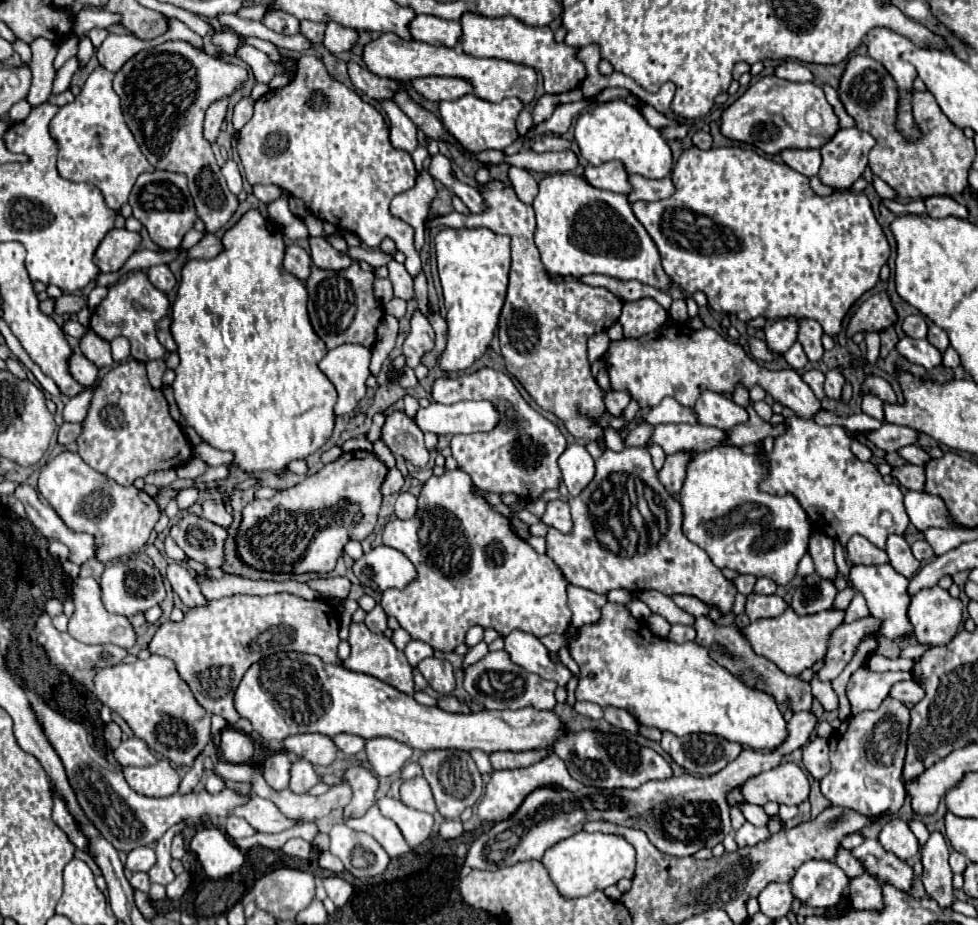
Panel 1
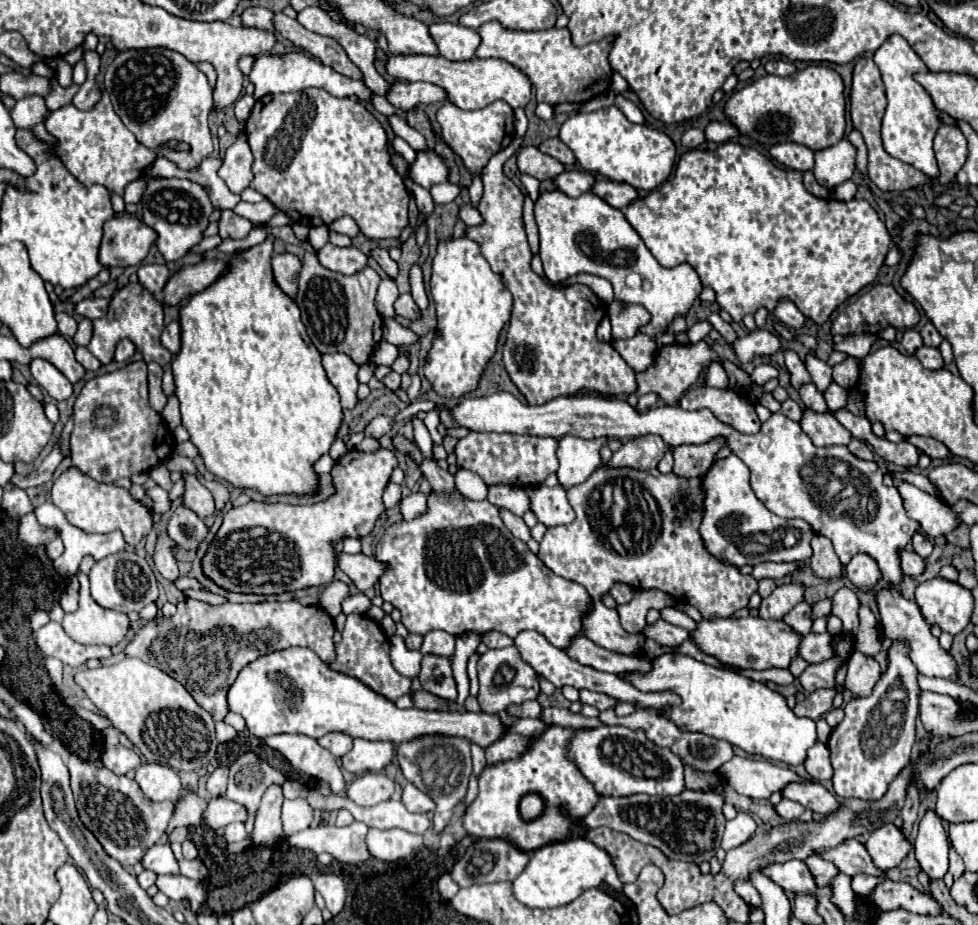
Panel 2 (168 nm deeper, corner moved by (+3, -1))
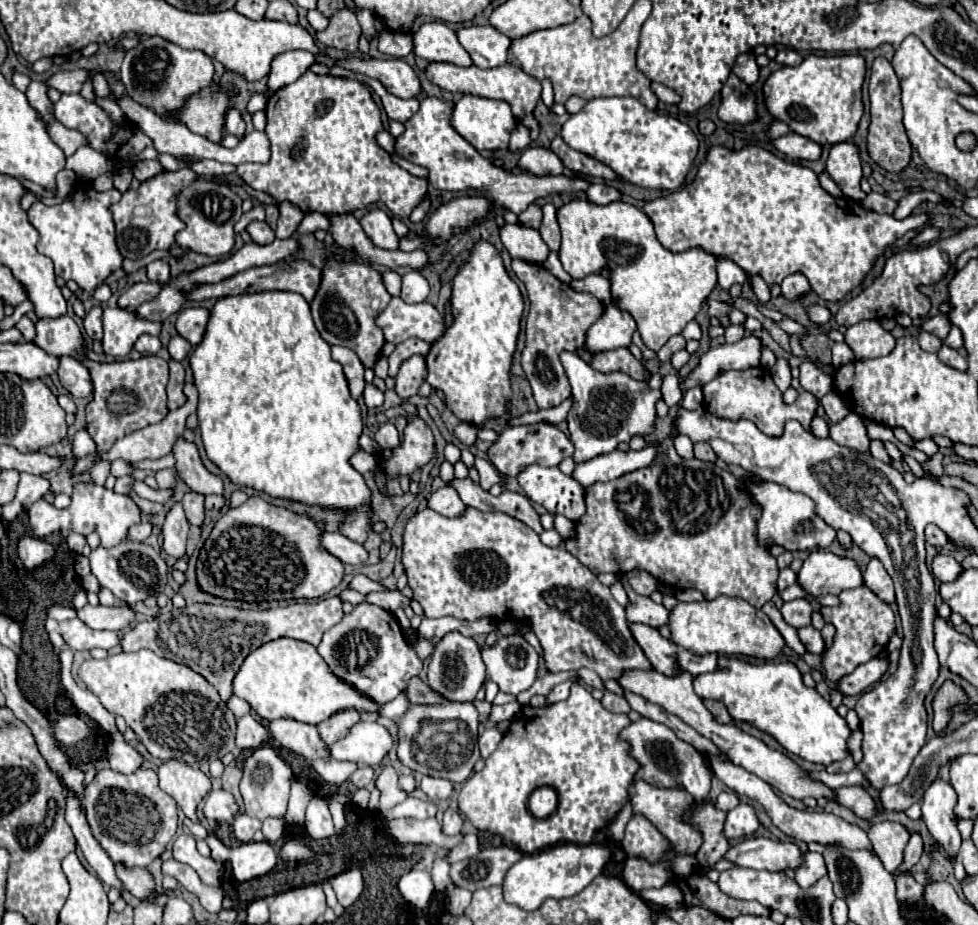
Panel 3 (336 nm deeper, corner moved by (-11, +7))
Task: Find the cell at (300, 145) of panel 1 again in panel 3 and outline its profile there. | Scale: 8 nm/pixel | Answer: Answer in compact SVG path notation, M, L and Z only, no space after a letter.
M306 72L294 84L288 84L270 96L266 118L266 134L272 142L272 156L268 164L244 164L236 168L242 180L256 192L266 192L278 202L288 200L304 214L348 214L370 204L384 204L398 218L408 218L412 210L426 198L428 178L418 178L402 170L390 160L388 152L376 144L374 136L382 130L382 120L380 108L372 100L366 84L350 78L336 78L330 74L318 76L314 72Z

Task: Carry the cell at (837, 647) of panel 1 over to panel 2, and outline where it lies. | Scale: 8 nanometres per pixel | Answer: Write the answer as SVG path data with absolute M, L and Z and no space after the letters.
M810 632L800 642L800 656L808 664L820 664L824 660L830 660L832 658L832 640L834 640L834 636L830 632L824 632L824 634Z

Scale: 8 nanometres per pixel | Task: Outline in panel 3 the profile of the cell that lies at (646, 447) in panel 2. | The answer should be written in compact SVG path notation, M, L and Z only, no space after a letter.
M658 444L646 446L640 452L608 452L606 456L596 456L594 460L576 464L572 476L582 484L582 488L590 488L590 484L596 482L608 482L616 480L618 476L624 476L626 472L634 472L638 468L646 468L652 464L652 460L658 456Z

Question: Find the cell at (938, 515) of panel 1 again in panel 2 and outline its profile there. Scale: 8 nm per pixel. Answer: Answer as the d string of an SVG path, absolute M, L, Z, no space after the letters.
M902 482L898 490L904 500L904 510L910 518L920 522L920 528L926 536L946 536L962 524L958 514L954 514L954 510L948 504L944 504L944 500L940 500L938 496L928 494L908 482Z

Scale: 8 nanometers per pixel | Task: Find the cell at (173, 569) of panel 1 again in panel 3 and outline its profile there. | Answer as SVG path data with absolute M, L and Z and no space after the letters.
M176 502L168 510L164 526L162 526L162 534L164 534L166 554L180 558L186 552L186 536L188 536L188 520L180 502Z

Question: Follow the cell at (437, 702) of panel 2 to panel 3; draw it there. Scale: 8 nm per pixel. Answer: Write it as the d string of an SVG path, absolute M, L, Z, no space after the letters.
M414 676L408 684L408 688L404 690L406 698L410 704L440 704L444 702L442 696L438 696L436 692L432 692L418 676Z

